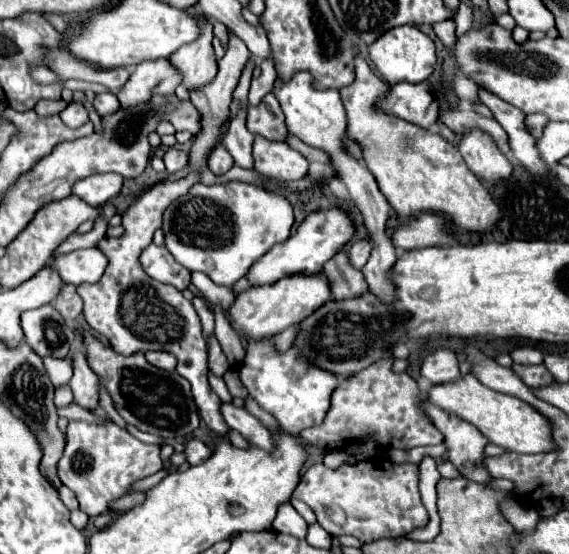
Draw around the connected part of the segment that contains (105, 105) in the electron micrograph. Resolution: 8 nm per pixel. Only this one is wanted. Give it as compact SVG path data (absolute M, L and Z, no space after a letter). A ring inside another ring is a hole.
M98 94L94 98L94 108L100 116L106 116L106 114L112 114L112 112L118 112L120 110L120 102L114 94Z

